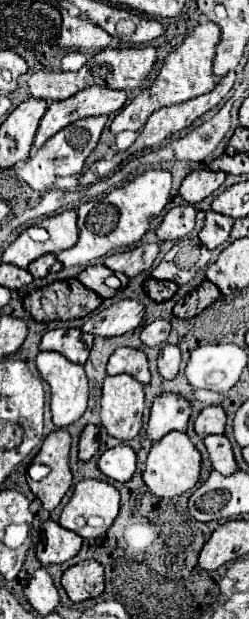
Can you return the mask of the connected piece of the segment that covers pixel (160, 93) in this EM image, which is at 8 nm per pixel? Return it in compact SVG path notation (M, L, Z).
M204 22L204 24L196 26L194 32L190 36L186 36L182 46L176 48L164 60L154 84L150 88L146 88L142 94L138 94L128 106L124 106L116 114L116 118L110 124L110 132L118 134L122 130L142 130L144 122L148 120L148 116L154 110L158 110L162 106L170 106L170 104L180 104L180 102L186 102L190 98L196 98L196 96L202 96L202 94L214 90L216 78L212 74L212 58L214 58L214 48L216 48L218 40L220 40L220 28L214 22Z

